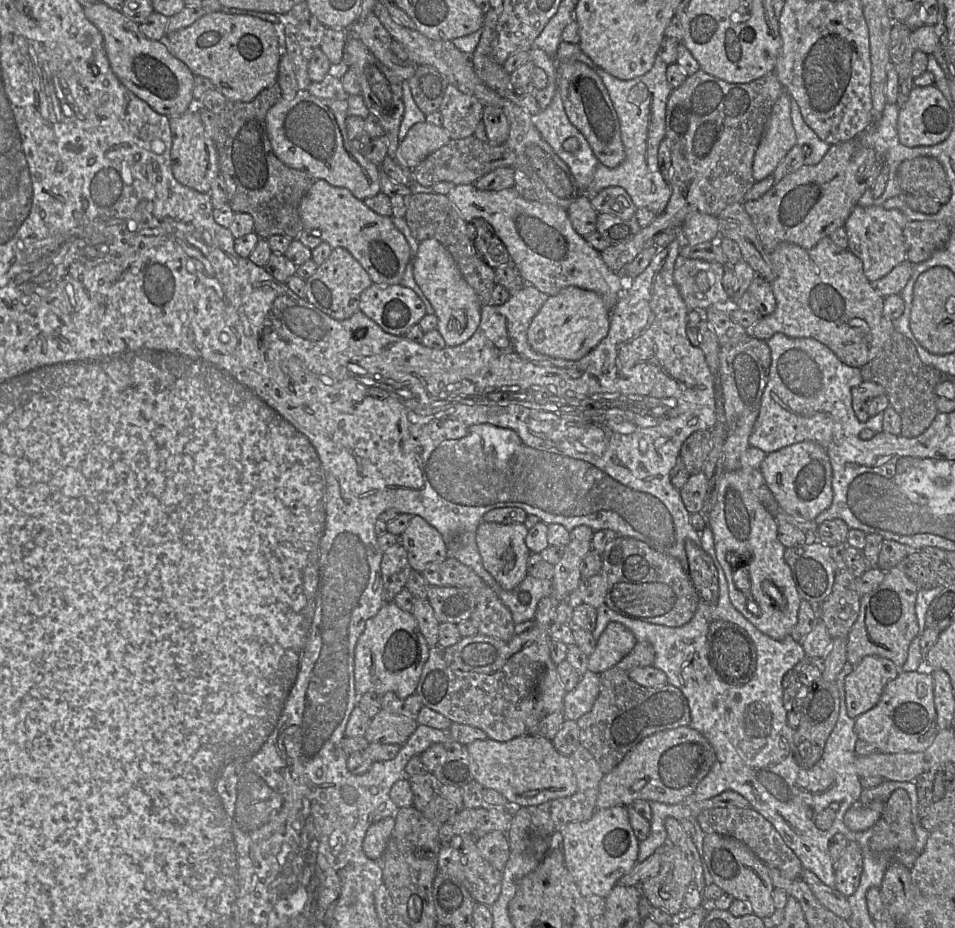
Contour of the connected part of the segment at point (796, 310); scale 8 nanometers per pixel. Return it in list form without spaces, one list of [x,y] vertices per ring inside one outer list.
[[[829,236],[821,239],[810,249],[805,249],[792,243],[783,242],[771,251],[769,256],[773,266],[773,280],[770,281],[770,285],[776,300],[776,309],[770,315],[761,316],[754,326],[746,330],[750,336],[763,341],[767,341],[776,333],[782,333],[791,338],[813,338],[827,346],[844,364],[855,368],[862,368],[879,355],[887,341],[890,339],[895,327],[894,323],[884,316],[883,297],[875,290],[874,285],[865,277],[859,258],[857,258],[848,249],[838,247]]]

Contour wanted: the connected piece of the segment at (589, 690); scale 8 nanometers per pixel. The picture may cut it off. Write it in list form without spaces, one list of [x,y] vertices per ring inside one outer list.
[[[587,670],[577,686],[565,694],[563,714],[565,719],[577,720],[588,713],[600,692],[599,674]]]

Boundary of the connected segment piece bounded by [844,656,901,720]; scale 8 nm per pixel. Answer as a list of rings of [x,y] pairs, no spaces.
[[[877,656],[863,658],[844,681],[847,715],[855,720],[872,709],[879,702],[886,684],[900,671],[889,659]]]

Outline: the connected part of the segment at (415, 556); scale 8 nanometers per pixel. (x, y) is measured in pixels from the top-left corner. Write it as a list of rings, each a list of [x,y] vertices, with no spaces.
[[[419,515],[412,516],[400,538],[409,564],[416,572],[422,573],[429,564],[448,558],[441,533]]]

